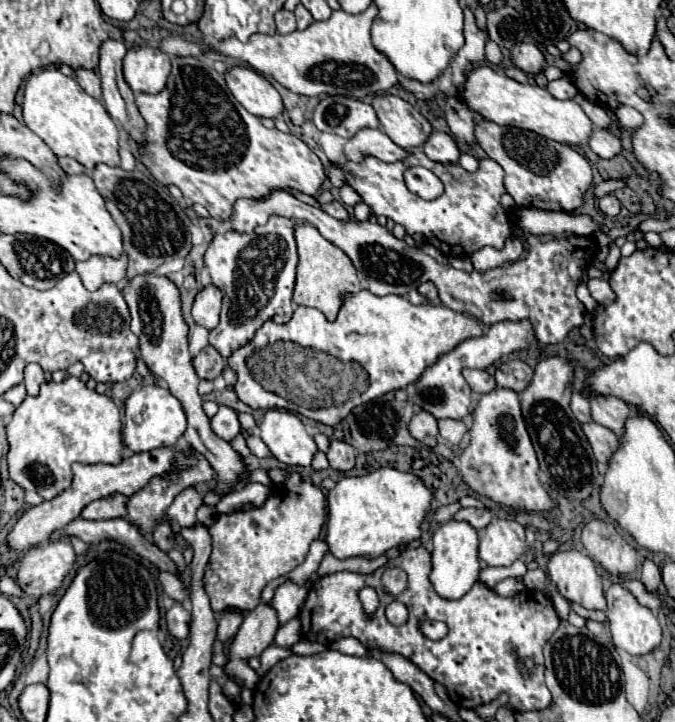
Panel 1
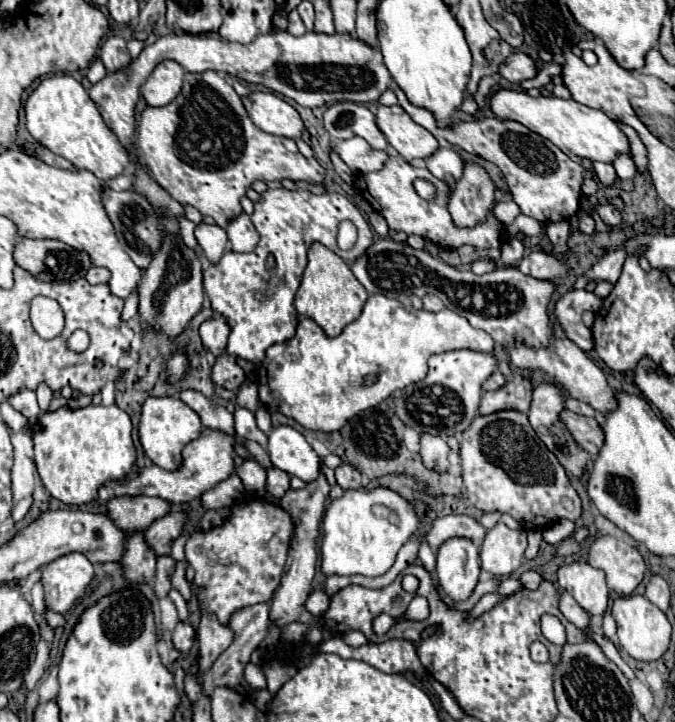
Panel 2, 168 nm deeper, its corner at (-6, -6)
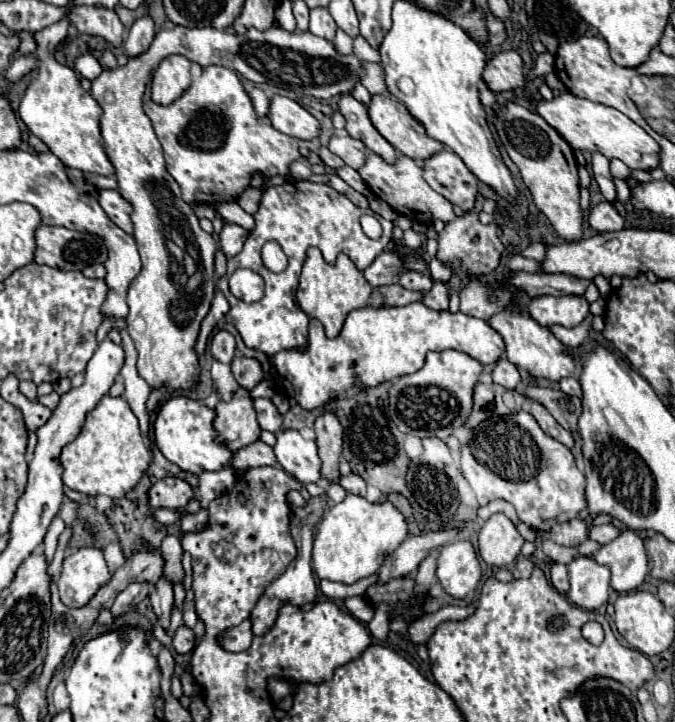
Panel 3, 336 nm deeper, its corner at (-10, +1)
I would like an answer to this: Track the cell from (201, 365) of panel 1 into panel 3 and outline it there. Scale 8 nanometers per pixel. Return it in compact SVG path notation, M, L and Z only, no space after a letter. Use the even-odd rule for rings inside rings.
M236 356L232 360L232 374L236 378L236 382L250 390L254 388L260 380L262 380L262 366L258 364L258 360L254 358L246 358L246 356Z

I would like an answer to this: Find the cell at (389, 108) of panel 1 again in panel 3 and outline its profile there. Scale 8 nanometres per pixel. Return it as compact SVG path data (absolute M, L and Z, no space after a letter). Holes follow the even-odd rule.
M376 94L368 104L374 128L402 154L414 160L426 160L444 148L442 142L430 138L422 124L410 116L408 108L388 96Z

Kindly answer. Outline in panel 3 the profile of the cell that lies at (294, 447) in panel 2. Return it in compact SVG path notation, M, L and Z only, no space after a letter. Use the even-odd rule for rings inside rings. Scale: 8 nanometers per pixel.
M282 430L276 434L274 454L278 464L294 474L302 484L320 480L320 456L314 440L302 438L298 430Z

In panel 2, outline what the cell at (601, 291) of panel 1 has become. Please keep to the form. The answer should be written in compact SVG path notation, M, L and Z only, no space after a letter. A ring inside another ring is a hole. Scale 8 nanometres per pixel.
M570 291L562 295L554 305L556 323L566 331L566 337L574 341L580 349L590 351L594 347L592 331L584 328L582 313L584 311L598 311L604 299L596 297L590 291Z

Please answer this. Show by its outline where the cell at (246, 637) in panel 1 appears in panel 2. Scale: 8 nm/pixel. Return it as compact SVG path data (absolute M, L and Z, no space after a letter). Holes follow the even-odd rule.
M320 471L320 477L306 485L304 489L298 491L288 491L282 499L280 499L280 507L292 515L294 519L294 537L290 543L290 551L288 551L288 561L286 561L286 569L284 569L284 577L280 581L280 587L274 593L274 601L272 601L272 609L270 609L270 619L276 625L286 625L290 621L302 621L302 623L310 623L312 615L306 611L304 601L308 599L310 593L310 583L316 571L316 559L318 559L318 539L320 539L320 523L324 519L326 507L328 507L328 495L330 495L330 485L324 477L324 473Z

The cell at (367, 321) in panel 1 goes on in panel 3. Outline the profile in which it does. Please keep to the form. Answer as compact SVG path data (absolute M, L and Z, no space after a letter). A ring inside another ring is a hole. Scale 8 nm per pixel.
M410 302L406 306L380 306L380 308L364 306L364 308L352 310L348 314L348 318L336 338L326 338L322 324L316 318L312 318L310 326L308 326L306 346L298 348L298 350L282 350L272 358L272 362L278 370L277 382L283 387L286 395L300 408L312 412L316 408L322 408L322 406L338 400L350 388L368 390L368 388L376 388L382 382L388 382L388 380L394 380L394 378L406 376L406 374L414 374L424 366L426 352L430 352L430 350L440 352L446 348L466 352L466 354L474 356L476 360L480 360L482 364L492 364L502 356L504 340L488 322L484 322L480 318L472 318L462 312L452 314L448 310L434 312L434 310L426 308L422 302Z

